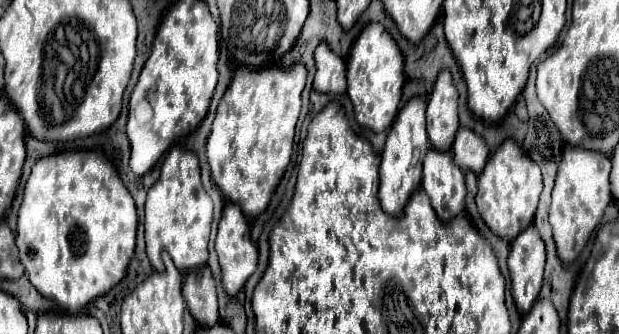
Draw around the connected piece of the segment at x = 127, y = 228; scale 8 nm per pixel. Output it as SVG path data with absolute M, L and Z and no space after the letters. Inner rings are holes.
M65 151L65 153L55 153L49 157L39 159L39 163L35 163L31 177L27 179L25 185L25 197L19 209L19 225L17 225L17 247L19 247L19 259L27 271L29 281L35 285L35 289L47 297L53 299L61 309L69 311L69 313L79 313L87 303L95 301L97 297L109 293L125 275L127 275L127 267L131 263L131 257L135 253L135 235L137 235L137 209L135 209L135 201L129 193L129 189L123 185L115 165L101 153L101 151Z

